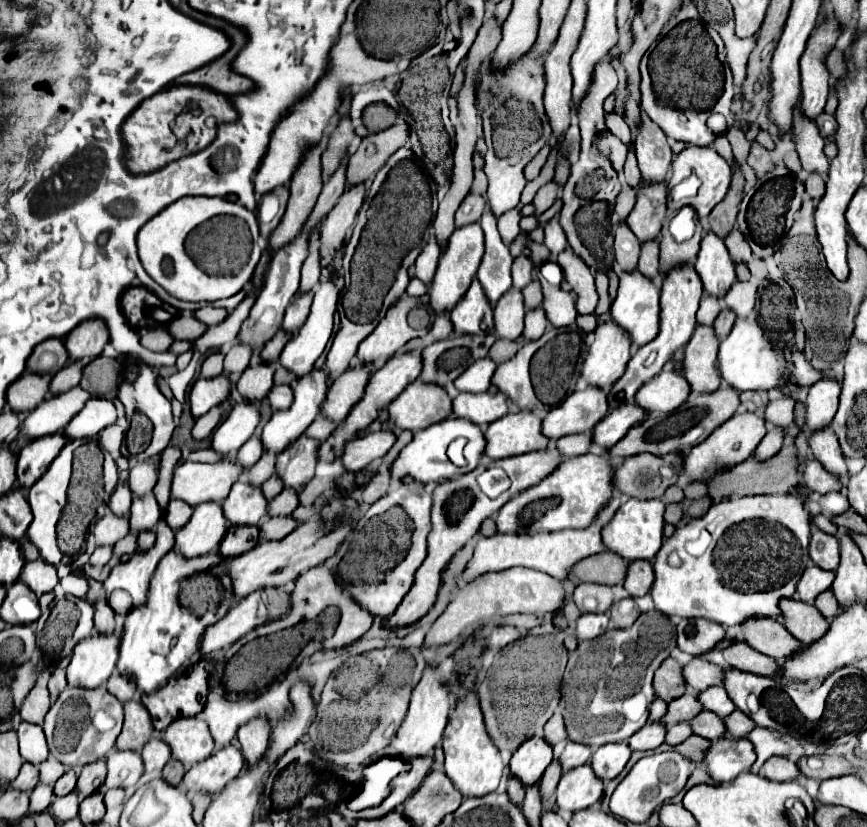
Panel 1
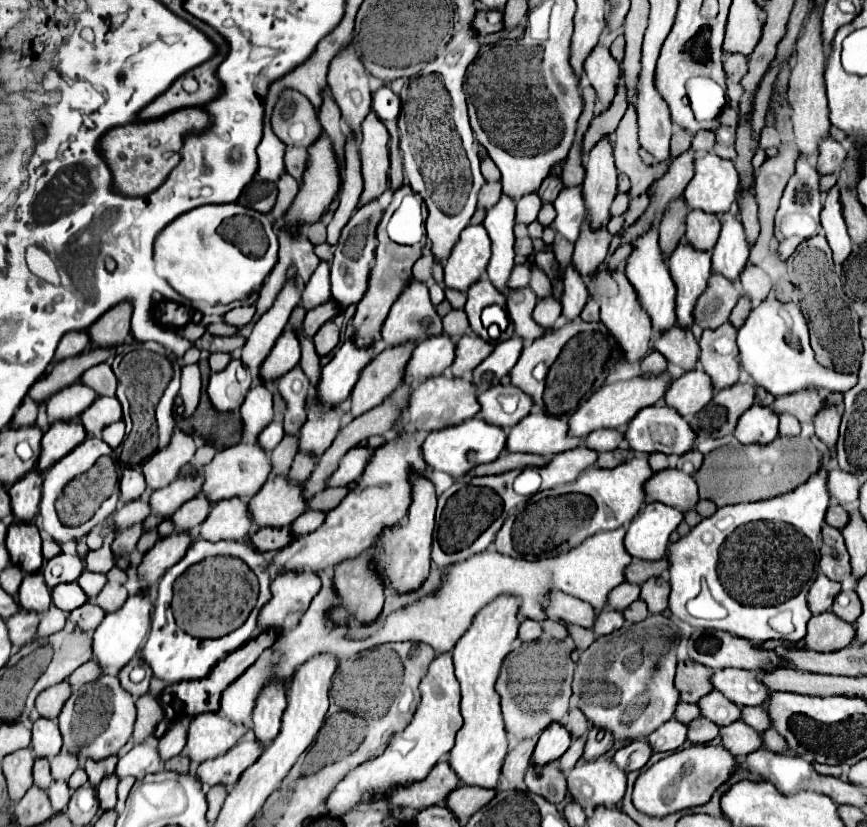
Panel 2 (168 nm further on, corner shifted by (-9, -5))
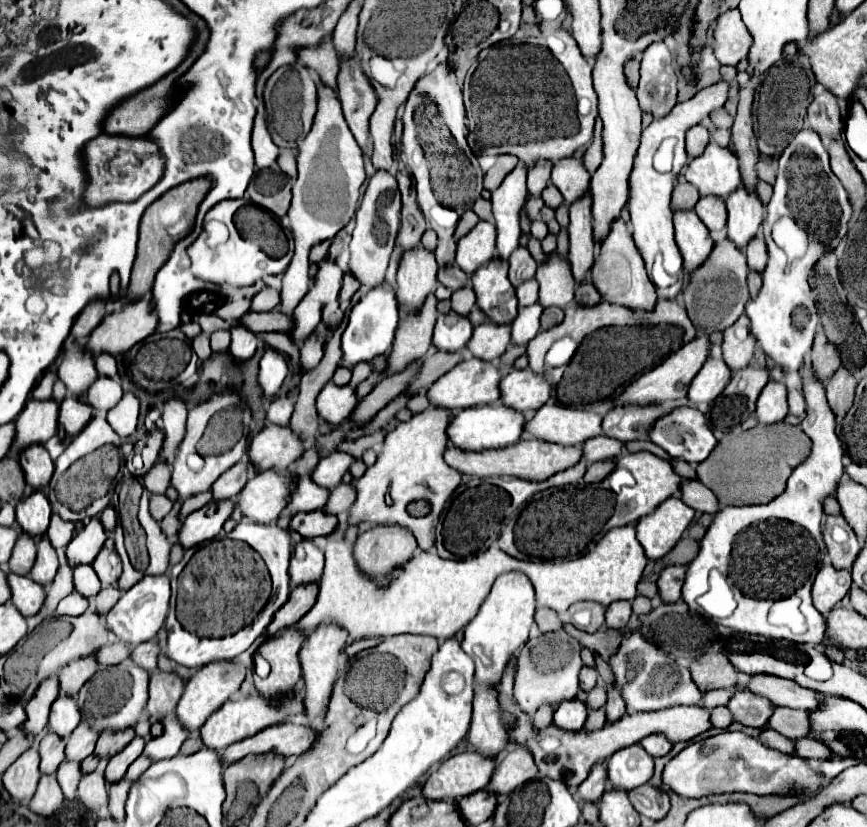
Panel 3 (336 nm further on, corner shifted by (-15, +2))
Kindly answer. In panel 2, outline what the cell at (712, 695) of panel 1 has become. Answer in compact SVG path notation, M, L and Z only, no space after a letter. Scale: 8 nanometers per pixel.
M739 706L741 708L741 720L749 724L753 730L761 732L769 728L769 718L761 706Z

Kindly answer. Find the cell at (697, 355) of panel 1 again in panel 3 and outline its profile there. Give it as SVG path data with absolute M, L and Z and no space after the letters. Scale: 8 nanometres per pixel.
M741 315L739 321L723 331L723 359L731 371L747 367L755 351L755 337L749 327L749 317Z

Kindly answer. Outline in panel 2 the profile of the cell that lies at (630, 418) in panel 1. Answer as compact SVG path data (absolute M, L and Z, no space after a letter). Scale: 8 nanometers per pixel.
M647 406L639 410L623 436L633 450L647 454L685 454L695 440L691 426L669 406Z

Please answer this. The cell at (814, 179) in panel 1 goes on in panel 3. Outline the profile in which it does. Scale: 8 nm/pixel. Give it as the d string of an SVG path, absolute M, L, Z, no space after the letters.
M819 89L815 93L813 103L809 105L807 111L811 127L821 135L821 137L841 137L839 129L843 125L841 109L839 109L839 99L829 89Z

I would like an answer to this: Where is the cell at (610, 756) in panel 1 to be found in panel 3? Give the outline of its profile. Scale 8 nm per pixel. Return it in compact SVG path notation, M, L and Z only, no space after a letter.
M653 733L653 735L647 735L643 741L639 741L641 745L643 745L643 749L649 753L649 755L653 755L653 757L663 757L663 755L667 755L669 751L671 751L671 747L673 747L673 743L665 737L665 735L661 735L661 733Z

